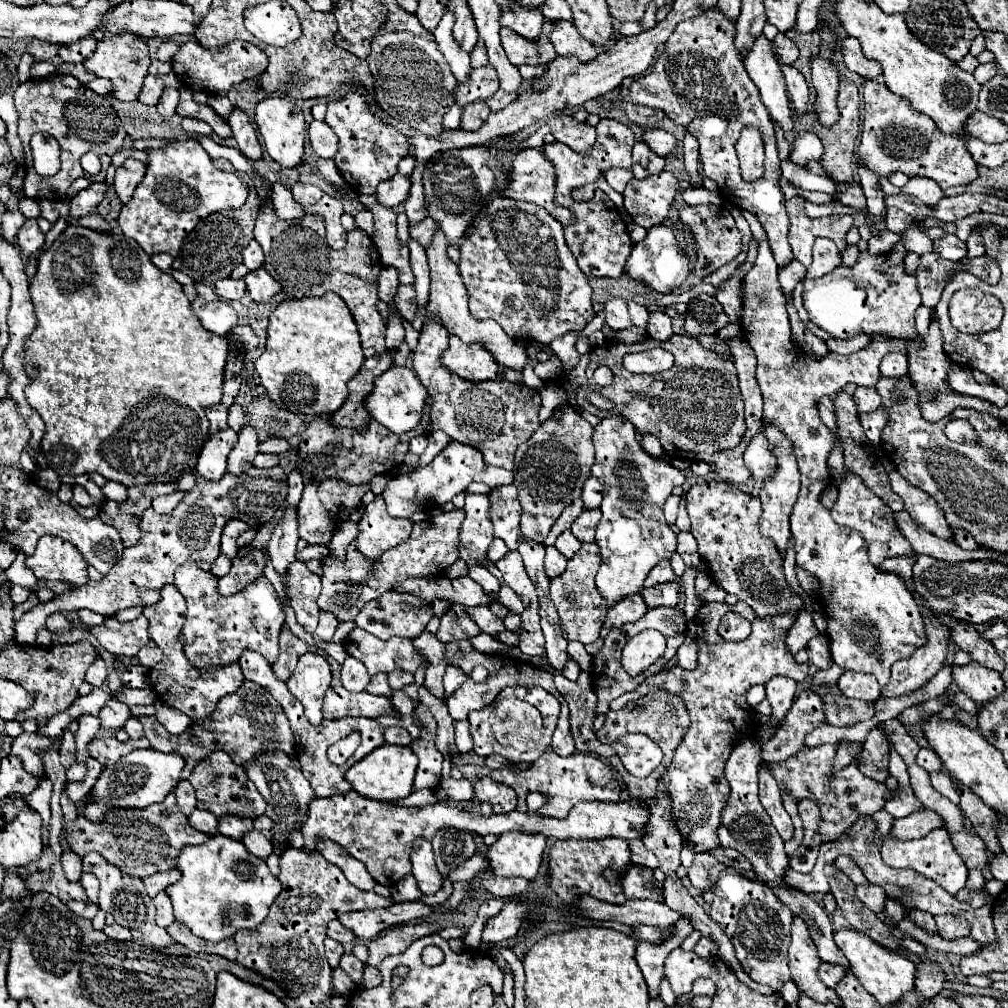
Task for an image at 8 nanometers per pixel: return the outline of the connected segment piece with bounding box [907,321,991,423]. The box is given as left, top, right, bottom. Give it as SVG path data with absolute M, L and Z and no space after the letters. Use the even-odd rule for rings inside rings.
M937 321L931 325L931 331L925 337L915 337L911 341L907 341L911 351L909 351L909 375L915 381L915 389L919 391L919 403L923 409L923 417L931 423L943 419L947 413L951 413L951 409L959 407L959 405L967 405L969 409L977 409L977 411L987 411L991 409L991 405L979 397L965 397L961 393L955 393L949 383L947 383L947 367L951 367L949 357L943 353L943 341L941 341L941 333L939 333L939 325Z

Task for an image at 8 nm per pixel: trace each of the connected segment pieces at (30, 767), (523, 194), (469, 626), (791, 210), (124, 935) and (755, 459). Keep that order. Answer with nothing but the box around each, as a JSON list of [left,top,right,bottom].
[[11,733,53,775],[497,149,575,223],[437,605,481,643],[785,195,851,267],[103,923,131,939],[745,433,775,481]]

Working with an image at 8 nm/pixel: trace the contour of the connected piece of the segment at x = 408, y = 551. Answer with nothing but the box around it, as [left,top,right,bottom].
[319,509,463,621]

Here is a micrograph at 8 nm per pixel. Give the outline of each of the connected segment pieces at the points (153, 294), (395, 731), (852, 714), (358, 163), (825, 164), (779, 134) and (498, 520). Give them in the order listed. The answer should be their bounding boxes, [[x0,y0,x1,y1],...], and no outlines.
[[25,225,227,487],[385,727,411,745],[811,683,873,727],[325,89,411,195],[815,77,865,205],[773,121,791,161],[489,485,521,551]]

